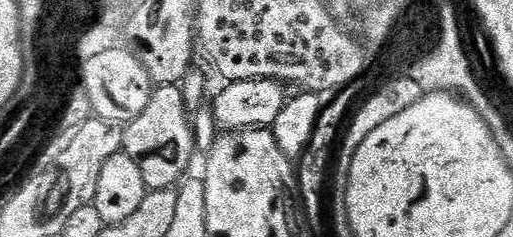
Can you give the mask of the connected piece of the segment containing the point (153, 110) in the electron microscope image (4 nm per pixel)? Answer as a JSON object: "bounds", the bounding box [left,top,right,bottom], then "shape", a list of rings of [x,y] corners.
{"bounds":[123,83,197,191],"shape":[[[164,83],[152,90],[149,105],[145,105],[145,110],[136,119],[124,126],[123,152],[141,165],[148,191],[174,188],[192,170],[191,158],[197,155],[195,128],[189,118],[182,86]]]}

